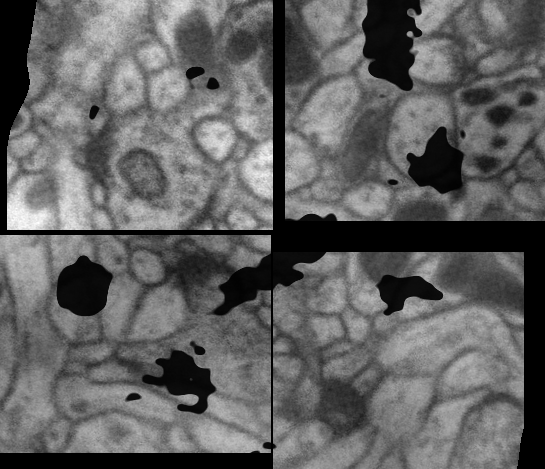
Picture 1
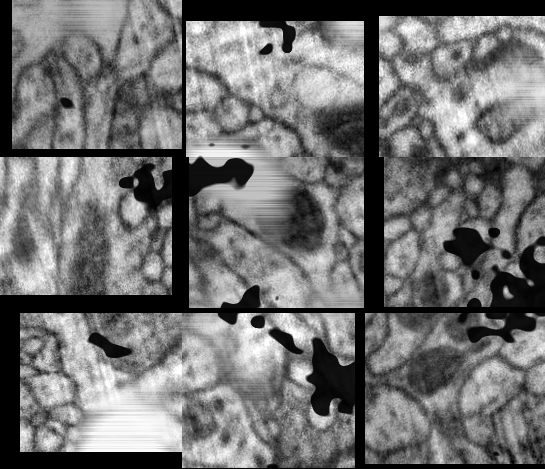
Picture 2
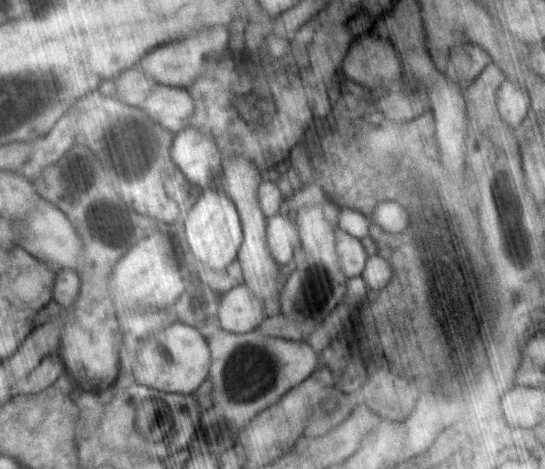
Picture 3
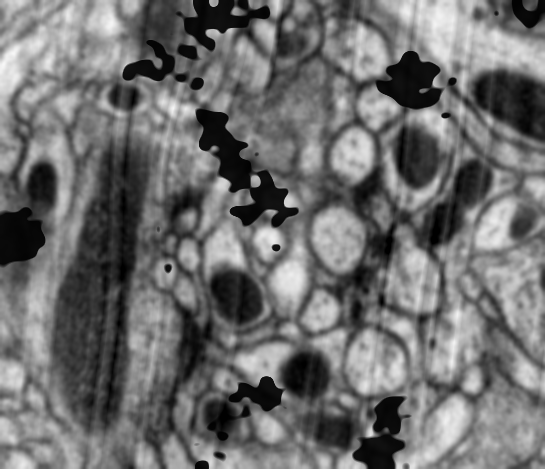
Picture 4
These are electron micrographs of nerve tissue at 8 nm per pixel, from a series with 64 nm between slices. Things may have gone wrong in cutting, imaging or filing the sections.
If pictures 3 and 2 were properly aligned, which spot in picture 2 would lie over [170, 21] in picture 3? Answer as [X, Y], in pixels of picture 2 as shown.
[193, 46]

